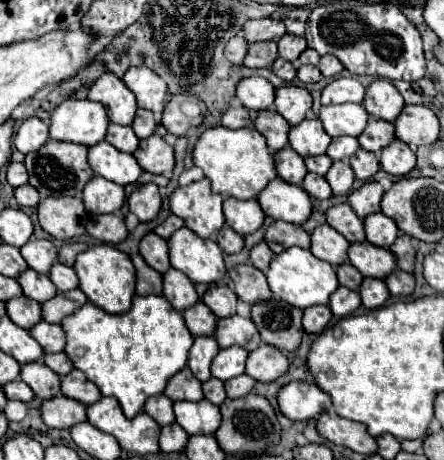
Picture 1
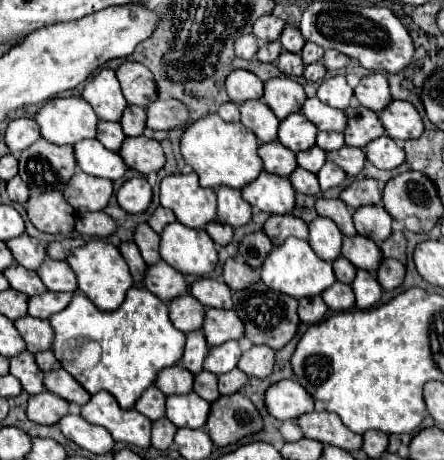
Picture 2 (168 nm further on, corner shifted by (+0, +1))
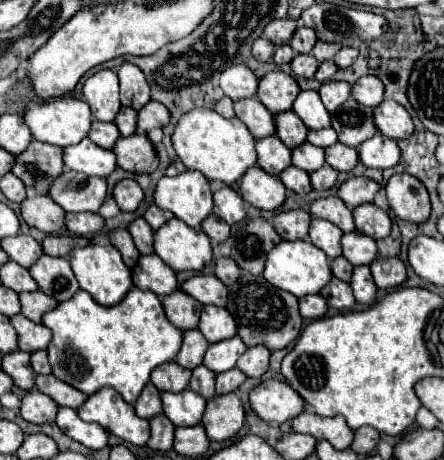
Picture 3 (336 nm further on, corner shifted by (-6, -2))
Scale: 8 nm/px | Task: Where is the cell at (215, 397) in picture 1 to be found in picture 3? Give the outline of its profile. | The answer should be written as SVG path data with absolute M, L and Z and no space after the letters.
M205 365L195 367L192 370L189 388L205 399L213 399L215 397L215 373L207 369Z

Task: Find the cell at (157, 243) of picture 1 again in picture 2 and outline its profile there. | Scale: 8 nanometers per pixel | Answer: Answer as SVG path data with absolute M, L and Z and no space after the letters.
M139 224L135 228L133 240L139 246L145 264L155 264L157 260L161 260L161 256L159 256L159 234L153 232L149 228L149 224Z

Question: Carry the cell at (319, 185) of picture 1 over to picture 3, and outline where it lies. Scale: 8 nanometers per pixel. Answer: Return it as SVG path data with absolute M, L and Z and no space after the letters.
M287 167L287 171L283 171L279 175L279 179L285 183L287 189L295 191L295 193L311 193L313 187L311 187L311 181L309 181L309 173L299 169L299 167Z

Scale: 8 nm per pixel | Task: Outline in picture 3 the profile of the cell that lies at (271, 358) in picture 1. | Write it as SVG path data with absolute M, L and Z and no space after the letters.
M259 345L259 347L249 347L237 361L237 369L241 369L247 377L263 377L263 373L269 369L269 349Z

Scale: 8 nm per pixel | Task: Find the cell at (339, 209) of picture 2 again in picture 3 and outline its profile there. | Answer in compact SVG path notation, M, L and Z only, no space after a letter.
M323 197L311 203L311 213L315 217L323 217L331 223L335 223L343 233L351 233L355 231L355 223L353 223L353 213L351 209L339 199L339 197Z

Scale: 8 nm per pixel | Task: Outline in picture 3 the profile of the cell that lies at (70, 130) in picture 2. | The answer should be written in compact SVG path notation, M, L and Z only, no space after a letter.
M61 97L61 99L51 99L47 103L29 105L25 111L25 123L29 125L33 139L65 149L69 145L77 145L81 139L89 135L93 115L91 115L91 107L87 107L85 101L75 97Z

